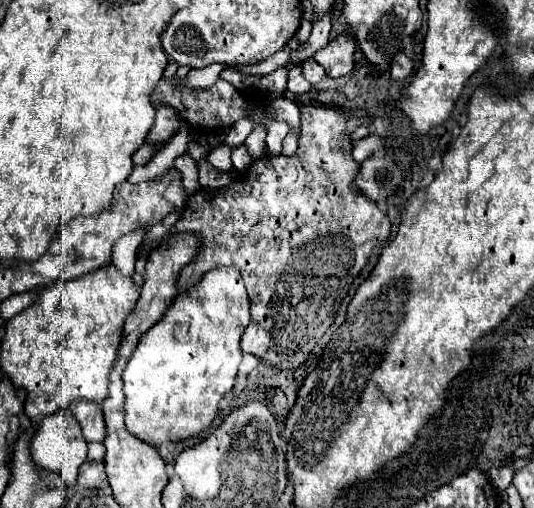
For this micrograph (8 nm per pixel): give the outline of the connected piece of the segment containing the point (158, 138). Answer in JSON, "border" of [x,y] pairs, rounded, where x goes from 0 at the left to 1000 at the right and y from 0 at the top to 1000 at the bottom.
{"border":[[[294,211],[290,242],[287,242],[283,258],[275,262],[272,281],[305,285],[309,278],[316,278],[316,270],[328,266],[328,258],[335,254],[335,246],[339,246],[339,234],[328,222],[328,215],[320,215],[320,211]]]}

